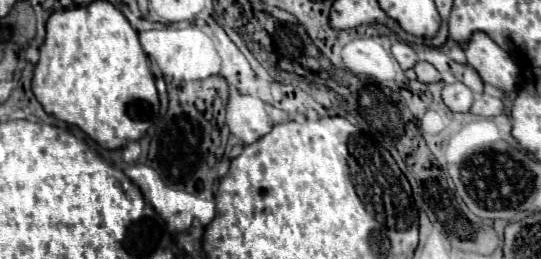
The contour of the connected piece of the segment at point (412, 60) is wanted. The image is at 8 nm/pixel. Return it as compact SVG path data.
M396 41L396 43L392 45L392 55L396 57L396 61L400 63L400 67L402 67L404 71L406 71L406 69L412 69L412 67L420 61L418 53L416 53L410 45L400 43L400 41Z

